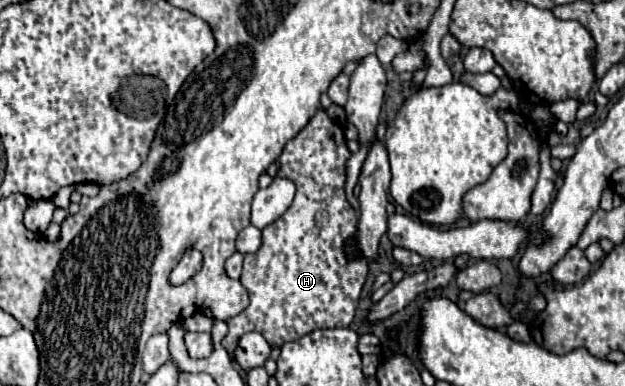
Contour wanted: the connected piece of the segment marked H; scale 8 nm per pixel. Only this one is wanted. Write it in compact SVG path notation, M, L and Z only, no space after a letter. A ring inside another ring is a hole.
M319 108L317 114L309 120L309 124L289 144L285 144L279 156L277 176L291 180L297 192L287 212L277 222L263 228L261 248L255 254L244 256L240 282L249 292L251 304L239 314L239 322L227 322L229 330L221 344L229 352L231 360L235 358L233 352L237 348L239 338L247 332L259 332L271 348L281 348L285 342L299 340L301 336L317 328L347 328L353 322L361 288L367 278L367 260L349 260L343 254L345 240L351 238L357 230L357 212L345 196L345 168L349 158L351 152L347 148L343 128L335 120L331 120L323 108Z

